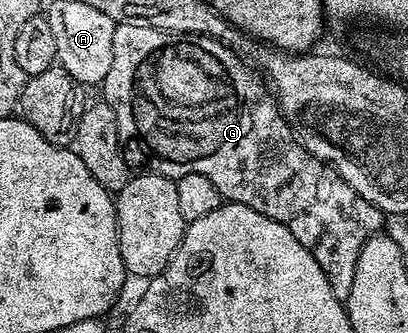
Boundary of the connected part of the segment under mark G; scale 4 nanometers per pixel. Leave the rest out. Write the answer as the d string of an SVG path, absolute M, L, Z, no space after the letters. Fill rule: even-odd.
M118 22L112 34L112 66L101 82L100 91L116 114L122 153L128 162L138 163L142 167L139 169L149 169L158 176L177 178L184 174L204 174L204 178L220 190L223 201L248 206L280 222L280 226L288 226L296 242L320 262L320 270L324 270L324 278L328 278L332 294L343 302L348 298L352 274L356 274L356 258L360 258L362 247L383 231L384 214L376 206L344 208L336 206L336 200L316 202L304 196L304 180L310 182L310 190L316 190L318 182L332 184L338 194L342 192L350 200L352 186L320 160L308 164L310 170L304 170L304 160L310 160L313 154L304 150L295 138L278 109L278 101L266 87L263 77L247 61L211 36L165 32L141 22Z

